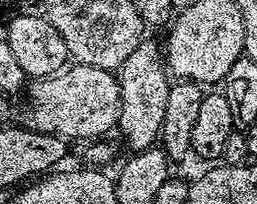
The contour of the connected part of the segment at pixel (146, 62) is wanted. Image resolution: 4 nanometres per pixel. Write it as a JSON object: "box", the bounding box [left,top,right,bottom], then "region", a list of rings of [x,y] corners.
{"box":[116,38,170,152],"region":[[[142,38],[135,53],[123,61],[117,75],[117,84],[121,86],[121,108],[116,130],[121,131],[121,139],[130,147],[130,152],[146,151],[160,140],[170,82],[170,72],[163,62],[162,44],[160,47],[153,39]]]}

